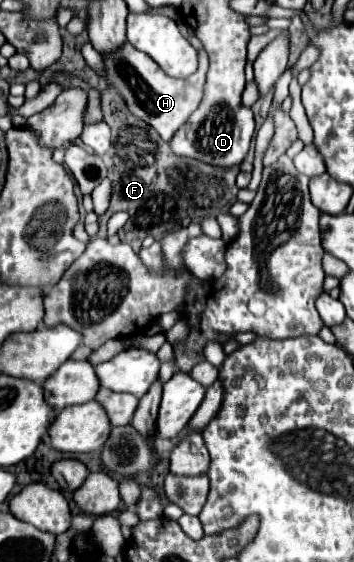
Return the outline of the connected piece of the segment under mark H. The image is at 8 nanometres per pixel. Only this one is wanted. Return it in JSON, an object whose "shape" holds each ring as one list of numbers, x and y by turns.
{"shape":[[125,43,119,51,103,55,105,67,107,67,107,83,115,85,119,95,125,99,129,111,143,119,145,123,153,125,155,131,161,135,163,141,171,141,173,133,187,121,187,117,199,107,203,97,203,85,207,75,207,53,205,49,199,49,199,67,193,75,187,79,171,79,163,73,163,69,139,49]]}

